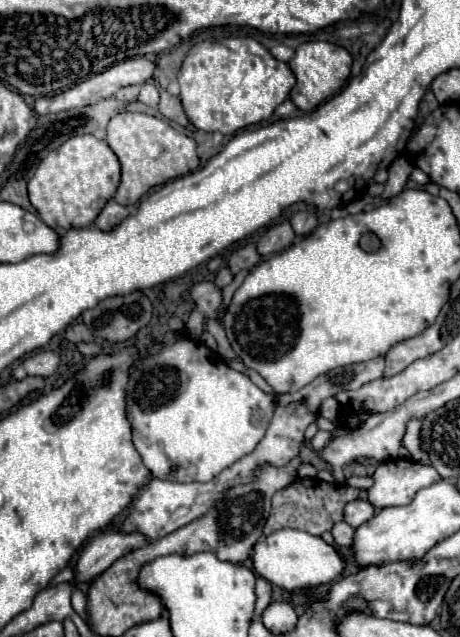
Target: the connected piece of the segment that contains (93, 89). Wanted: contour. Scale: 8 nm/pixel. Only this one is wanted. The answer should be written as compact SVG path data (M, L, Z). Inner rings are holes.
M132 58L132 60L124 60L124 62L118 62L114 66L110 66L108 70L100 72L98 76L92 76L60 94L54 94L54 96L42 96L42 98L36 98L34 102L34 112L38 116L44 116L44 114L52 114L52 112L62 112L62 110L70 110L70 108L80 108L80 106L90 106L102 98L110 98L118 88L124 88L124 86L132 86L132 84L140 84L140 82L146 82L150 80L154 74L154 64L146 58Z

